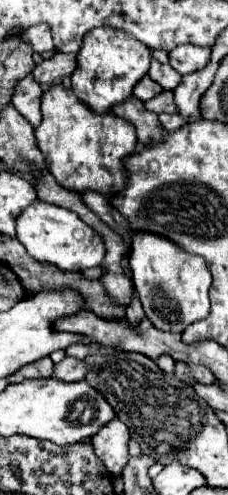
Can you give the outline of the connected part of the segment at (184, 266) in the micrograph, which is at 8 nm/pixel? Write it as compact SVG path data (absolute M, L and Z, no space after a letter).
M133 231L129 259L135 289L139 291L147 319L155 327L171 333L183 333L187 325L209 315L207 293L211 287L211 273L203 257L181 249L177 243L163 235L151 231Z

